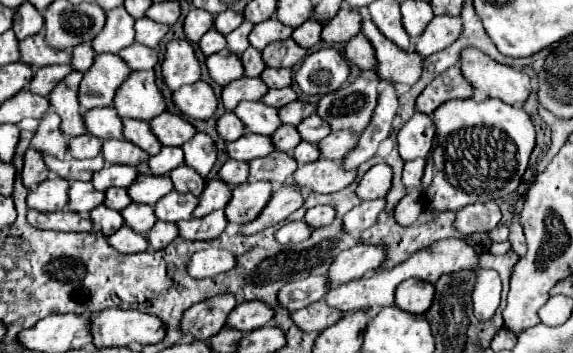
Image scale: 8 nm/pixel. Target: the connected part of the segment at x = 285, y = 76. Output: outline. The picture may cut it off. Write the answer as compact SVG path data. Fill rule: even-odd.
M264 69L260 79L268 87L288 87L292 83L292 71L290 69Z

